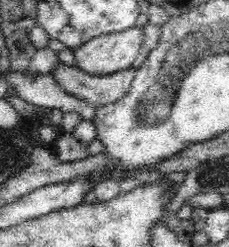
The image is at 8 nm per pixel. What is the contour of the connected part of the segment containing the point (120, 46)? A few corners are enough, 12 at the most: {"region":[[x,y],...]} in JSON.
{"region":[[143,28],[92,38],[73,50],[95,76],[128,69]]}

